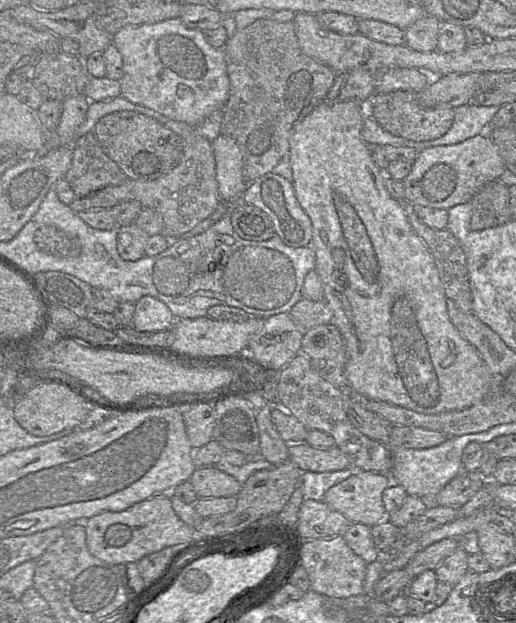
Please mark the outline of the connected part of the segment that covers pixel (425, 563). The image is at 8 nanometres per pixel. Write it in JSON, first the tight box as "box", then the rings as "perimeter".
{"box":[404,539,459,579],"perimeter":[[[443,539],[417,553],[404,568],[411,579],[427,570],[436,570],[442,561],[459,548],[458,539]]]}

